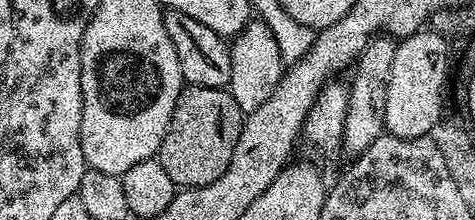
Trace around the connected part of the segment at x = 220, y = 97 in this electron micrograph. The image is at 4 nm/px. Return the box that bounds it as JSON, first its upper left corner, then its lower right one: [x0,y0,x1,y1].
[159,84,243,188]

